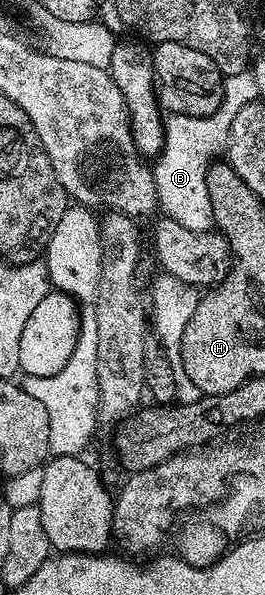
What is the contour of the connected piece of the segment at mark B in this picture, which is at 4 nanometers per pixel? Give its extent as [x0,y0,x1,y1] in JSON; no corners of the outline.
[152,106,235,231]

